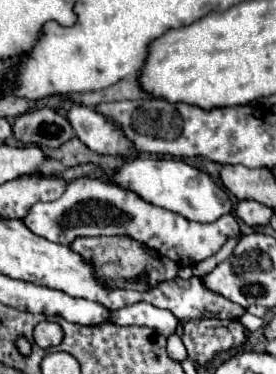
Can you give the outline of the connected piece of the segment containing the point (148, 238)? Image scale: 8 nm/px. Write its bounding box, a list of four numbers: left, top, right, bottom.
[23,178,241,266]

